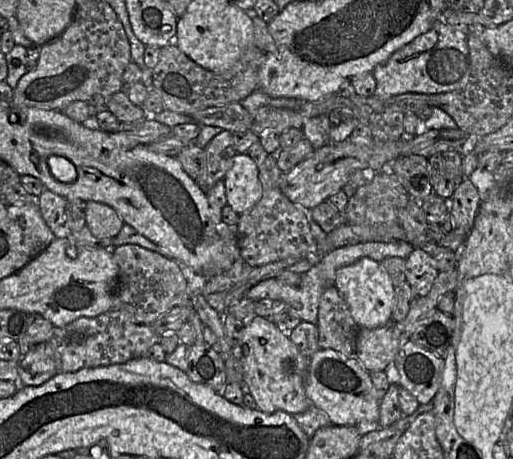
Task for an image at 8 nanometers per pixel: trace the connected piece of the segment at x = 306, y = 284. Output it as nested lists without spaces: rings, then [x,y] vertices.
[[[373,241],[334,248],[325,253],[321,260],[313,265],[308,271],[301,274],[302,278],[298,286],[284,285],[276,279],[263,280],[251,287],[246,292],[245,297],[253,301],[263,299],[283,301],[288,304],[288,315],[293,318],[298,318],[304,322],[317,325],[320,298],[326,288],[333,285],[335,286],[335,272],[338,268],[351,265],[364,257],[371,258],[378,262],[387,257],[399,257],[406,259],[413,250],[414,247],[406,241]]]

